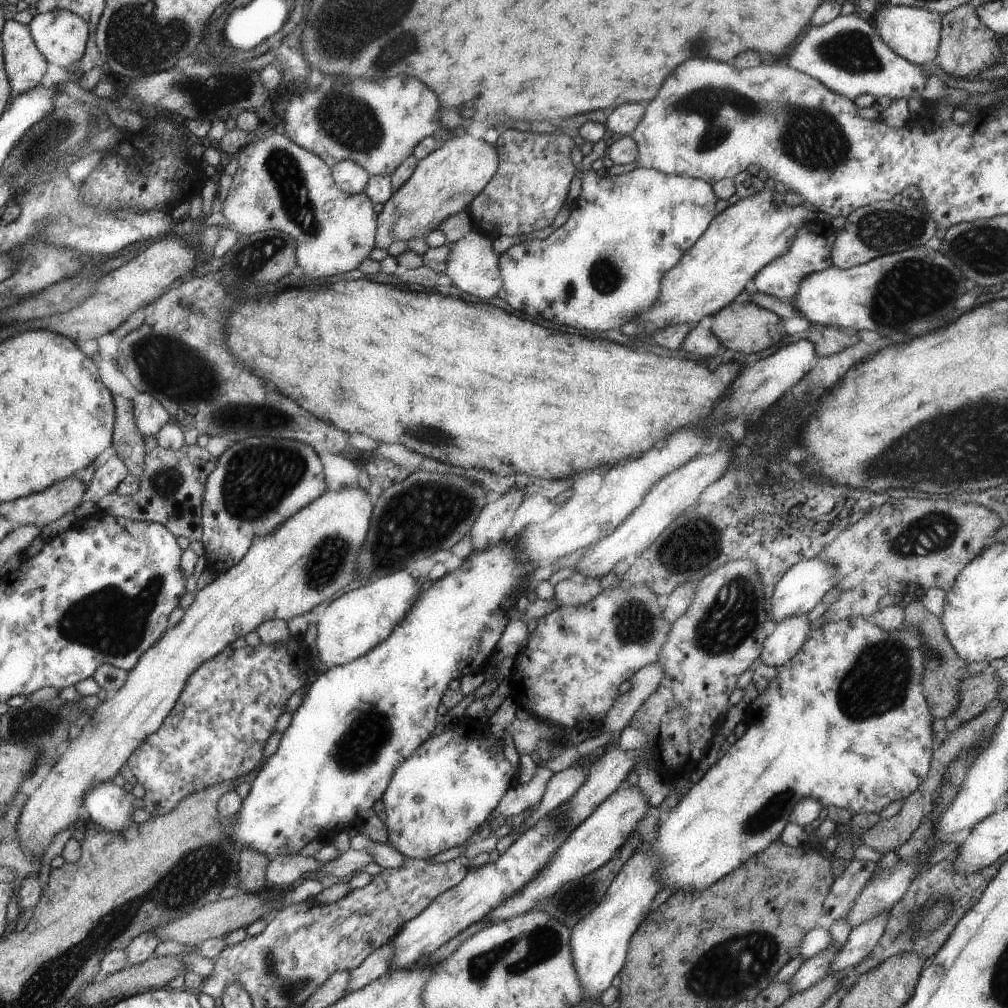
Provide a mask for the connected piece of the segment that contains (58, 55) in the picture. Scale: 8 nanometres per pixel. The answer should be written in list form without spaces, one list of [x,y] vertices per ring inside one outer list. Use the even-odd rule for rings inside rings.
[[[52,10],[35,15],[29,25],[35,44],[50,63],[69,68],[86,53],[89,24],[78,14]]]

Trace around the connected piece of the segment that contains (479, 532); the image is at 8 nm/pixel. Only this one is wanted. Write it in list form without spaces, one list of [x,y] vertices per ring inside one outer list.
[[[511,489],[497,498],[494,502],[487,503],[477,516],[477,520],[470,528],[472,550],[481,550],[498,543],[505,527],[511,522],[515,510],[521,504],[524,492]]]

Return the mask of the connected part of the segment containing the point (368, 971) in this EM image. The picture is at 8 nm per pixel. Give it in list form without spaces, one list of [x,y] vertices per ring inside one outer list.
[[[389,940],[385,945],[375,949],[373,953],[365,958],[361,965],[348,971],[349,980],[347,981],[346,992],[360,989],[368,982],[375,980],[388,970],[392,956],[392,942]]]

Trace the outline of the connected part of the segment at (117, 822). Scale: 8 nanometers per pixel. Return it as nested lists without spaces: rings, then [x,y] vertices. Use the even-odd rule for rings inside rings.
[[[111,780],[91,789],[83,807],[97,825],[111,833],[122,833],[134,823],[131,821],[135,812],[133,798],[128,786],[119,787]]]

